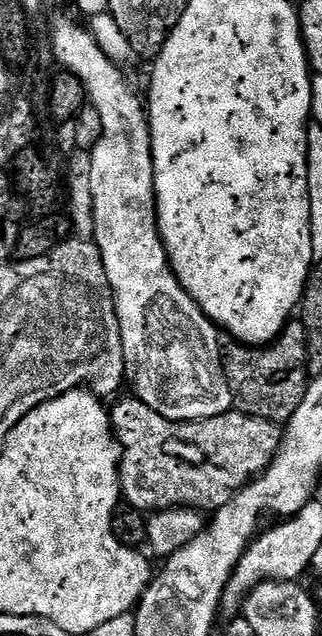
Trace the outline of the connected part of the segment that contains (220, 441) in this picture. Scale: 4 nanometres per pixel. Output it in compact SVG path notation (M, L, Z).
M129 395L126 401L119 402L117 406L112 406L111 420L113 422L113 434L116 435L117 441L121 445L121 496L124 504L142 511L180 509L182 507L198 511L206 511L205 509L216 511L232 500L236 493L244 488L246 484L253 481L254 478L260 477L265 472L281 445L283 432L282 426L278 422L268 421L262 417L252 417L246 413L238 413L236 411L215 415L211 419L203 419L202 421L168 421L163 415L159 415L159 411L151 411L151 407L147 407L147 403L138 401L136 396L133 395Z

